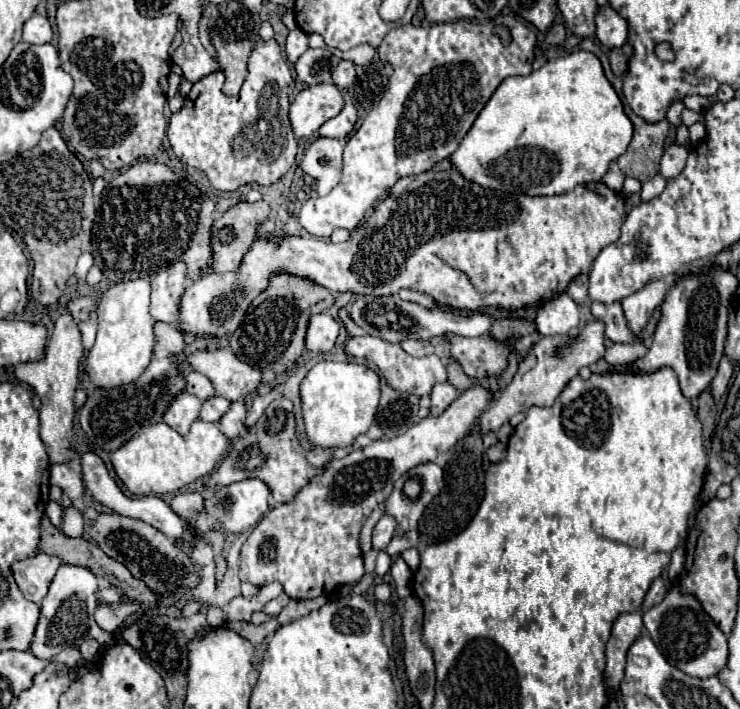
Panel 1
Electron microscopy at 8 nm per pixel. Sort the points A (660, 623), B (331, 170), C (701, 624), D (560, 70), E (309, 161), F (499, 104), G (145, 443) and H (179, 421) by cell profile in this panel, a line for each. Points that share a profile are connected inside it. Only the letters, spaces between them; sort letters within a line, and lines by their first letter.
A C
B E
D F
G
H

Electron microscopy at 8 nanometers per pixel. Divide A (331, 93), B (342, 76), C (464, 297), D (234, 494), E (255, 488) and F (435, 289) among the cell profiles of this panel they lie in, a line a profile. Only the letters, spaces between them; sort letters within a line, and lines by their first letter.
A
B
C F
D E

